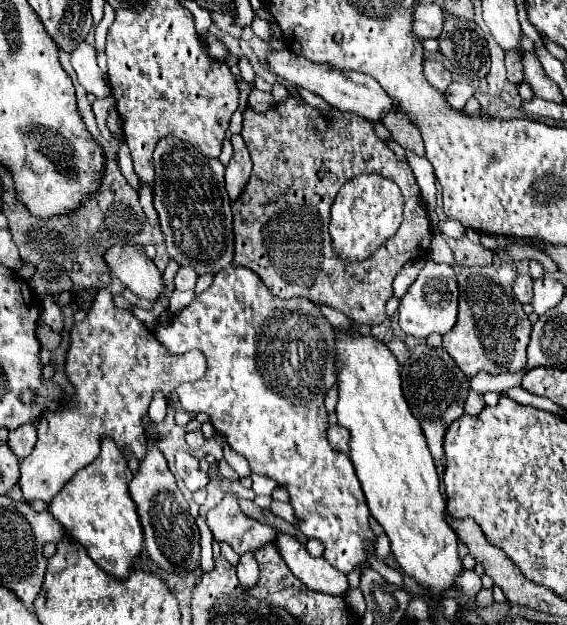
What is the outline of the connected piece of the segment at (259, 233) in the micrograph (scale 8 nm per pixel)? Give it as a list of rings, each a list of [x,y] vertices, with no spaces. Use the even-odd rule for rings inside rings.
[[[292,88],[288,92],[288,100],[268,112],[246,108],[242,114],[242,138],[250,150],[254,172],[240,198],[232,204],[234,264],[254,270],[278,298],[310,298],[344,312],[358,324],[376,326],[386,318],[384,304],[392,298],[396,274],[408,260],[416,260],[422,252],[424,256],[428,254],[432,224],[420,196],[420,186],[408,162],[396,158],[370,122],[350,122],[352,118],[346,112],[312,108],[298,102]],[[364,172],[390,176],[400,186],[406,198],[404,222],[392,238],[392,250],[382,246],[376,252],[376,260],[346,264],[334,256],[330,246],[330,206],[342,184]],[[308,210],[318,212],[316,226],[310,226]]]

